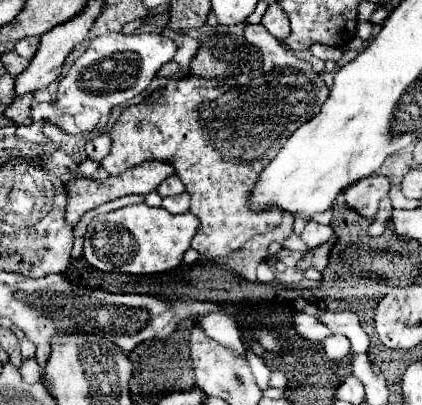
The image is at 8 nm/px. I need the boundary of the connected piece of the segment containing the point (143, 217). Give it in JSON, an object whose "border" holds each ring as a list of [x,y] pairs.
{"border":[[[136,204],[136,206],[126,206],[110,214],[100,214],[96,216],[84,234],[84,258],[88,260],[90,266],[94,266],[100,272],[124,272],[124,274],[158,274],[158,272],[168,272],[176,268],[184,252],[190,248],[190,242],[198,230],[200,220],[190,214],[170,214],[164,208],[150,208],[146,204]]]}

